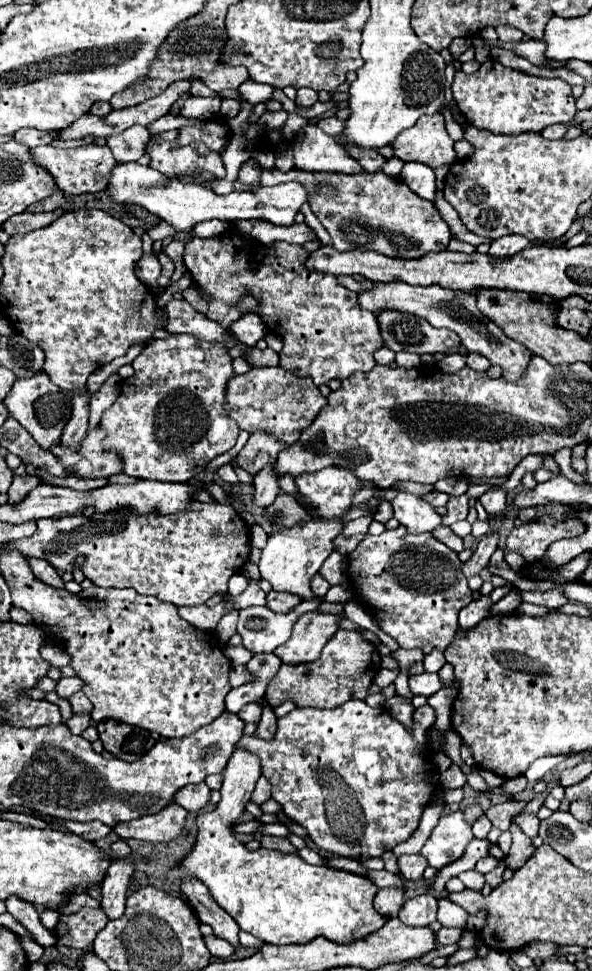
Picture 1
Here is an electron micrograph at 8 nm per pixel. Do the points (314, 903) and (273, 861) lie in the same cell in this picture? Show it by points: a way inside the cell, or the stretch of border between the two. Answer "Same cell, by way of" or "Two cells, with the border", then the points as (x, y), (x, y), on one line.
Same cell, by way of (289, 885)

